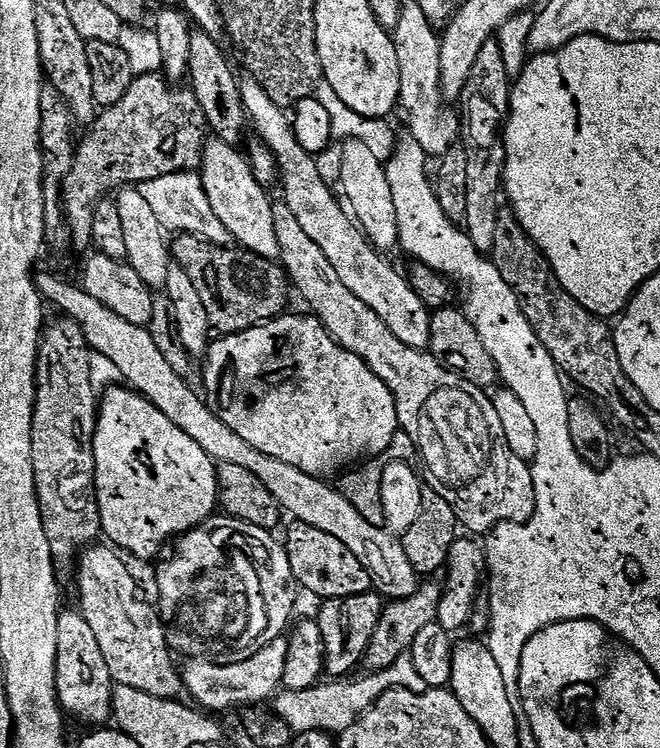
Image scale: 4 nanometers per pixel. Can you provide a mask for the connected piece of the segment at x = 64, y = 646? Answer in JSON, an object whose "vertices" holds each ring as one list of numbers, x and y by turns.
{"vertices":[[79,610,61,611,58,618,58,654,56,655,56,697,69,717,78,716,88,726,104,726,113,719,113,682,106,657,98,647,98,638,92,633,86,618]]}

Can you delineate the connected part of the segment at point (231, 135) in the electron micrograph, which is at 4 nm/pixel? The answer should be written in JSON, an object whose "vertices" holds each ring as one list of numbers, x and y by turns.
{"vertices":[[193,31,190,38,187,79,190,81,192,92,198,98,198,106,202,106,202,114,206,118,211,135,227,144,239,145,244,131,250,128,250,121,246,106,242,102,240,80,232,69,231,62,224,57,220,43,217,37,206,34,204,31]]}

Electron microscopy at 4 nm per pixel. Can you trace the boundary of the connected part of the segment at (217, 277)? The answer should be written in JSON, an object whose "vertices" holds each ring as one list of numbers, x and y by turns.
{"vertices":[[180,234,171,241,173,261,181,264,190,274,190,282,198,286,202,302,206,305,209,325,217,333,245,332,259,324,267,324,285,315,290,293,287,272,275,260,267,260,239,246,221,246,201,236]]}

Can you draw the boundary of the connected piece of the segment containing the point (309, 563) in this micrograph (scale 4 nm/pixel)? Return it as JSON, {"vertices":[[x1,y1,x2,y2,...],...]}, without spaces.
{"vertices":[[295,522,289,525,288,537,283,537,282,543,290,558,290,570,294,570,294,578,303,591,305,588,313,592,320,596,321,601,350,598,373,591,372,579,366,566,362,566,362,562,354,558,354,553,343,542,338,542,338,538,334,538,334,534,325,534,315,526]]}

